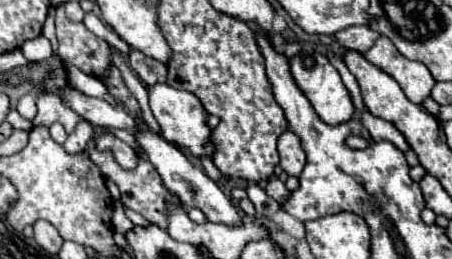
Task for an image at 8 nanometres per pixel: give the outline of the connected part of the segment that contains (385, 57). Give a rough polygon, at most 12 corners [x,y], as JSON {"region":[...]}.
{"region":[[379,36],[363,56],[421,104],[435,86],[423,64]]}

